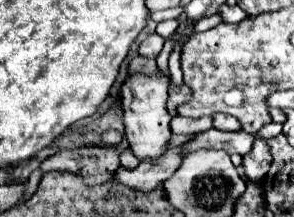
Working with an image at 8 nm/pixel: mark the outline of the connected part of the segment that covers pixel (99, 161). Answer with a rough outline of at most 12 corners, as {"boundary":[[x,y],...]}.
{"boundary":[[121,148],[63,150],[41,174],[71,172],[105,184],[119,168]]}

